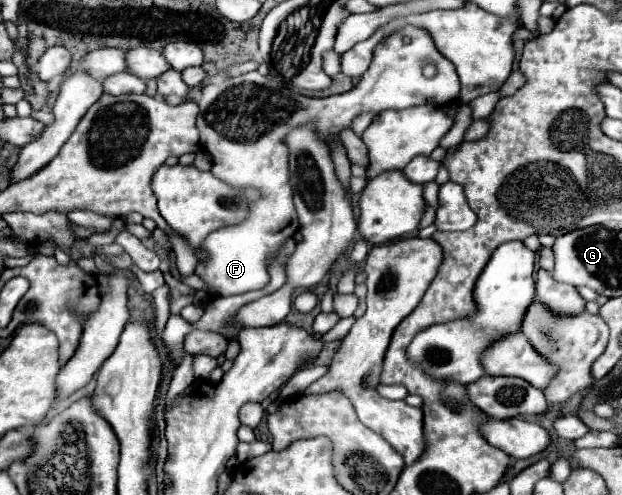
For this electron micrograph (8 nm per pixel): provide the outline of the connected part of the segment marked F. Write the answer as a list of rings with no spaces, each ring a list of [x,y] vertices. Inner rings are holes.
[[[404,26],[402,30],[394,32],[390,38],[384,38],[374,48],[374,58],[370,62],[370,68],[366,70],[366,74],[362,74],[360,82],[352,90],[348,90],[340,96],[336,94],[336,96],[328,96],[328,98],[308,98],[308,96],[302,96],[302,94],[290,90],[288,86],[282,86],[280,82],[276,82],[268,76],[262,76],[260,72],[246,72],[246,74],[228,78],[220,84],[206,84],[202,88],[202,98],[198,102],[200,114],[198,114],[196,126],[200,130],[200,146],[204,150],[208,150],[208,154],[212,156],[212,174],[232,186],[240,186],[240,188],[254,186],[264,194],[258,202],[254,202],[250,216],[242,224],[220,228],[206,238],[204,250],[208,252],[208,262],[204,266],[196,266],[196,274],[208,284],[210,298],[242,294],[248,290],[264,288],[270,282],[270,276],[268,276],[270,258],[274,258],[284,248],[286,240],[298,232],[298,214],[296,214],[293,200],[294,189],[288,182],[290,148],[284,142],[286,134],[292,128],[298,128],[304,124],[314,124],[318,130],[318,136],[322,140],[326,140],[326,146],[330,146],[330,142],[340,142],[342,130],[352,128],[354,118],[358,118],[360,114],[380,112],[386,108],[410,108],[410,106],[418,106],[424,102],[448,106],[458,100],[458,92],[460,92],[460,82],[458,82],[454,64],[438,52],[430,34],[426,34],[426,30],[416,28],[416,26]],[[422,60],[430,60],[436,64],[438,72],[434,78],[422,76]]]

